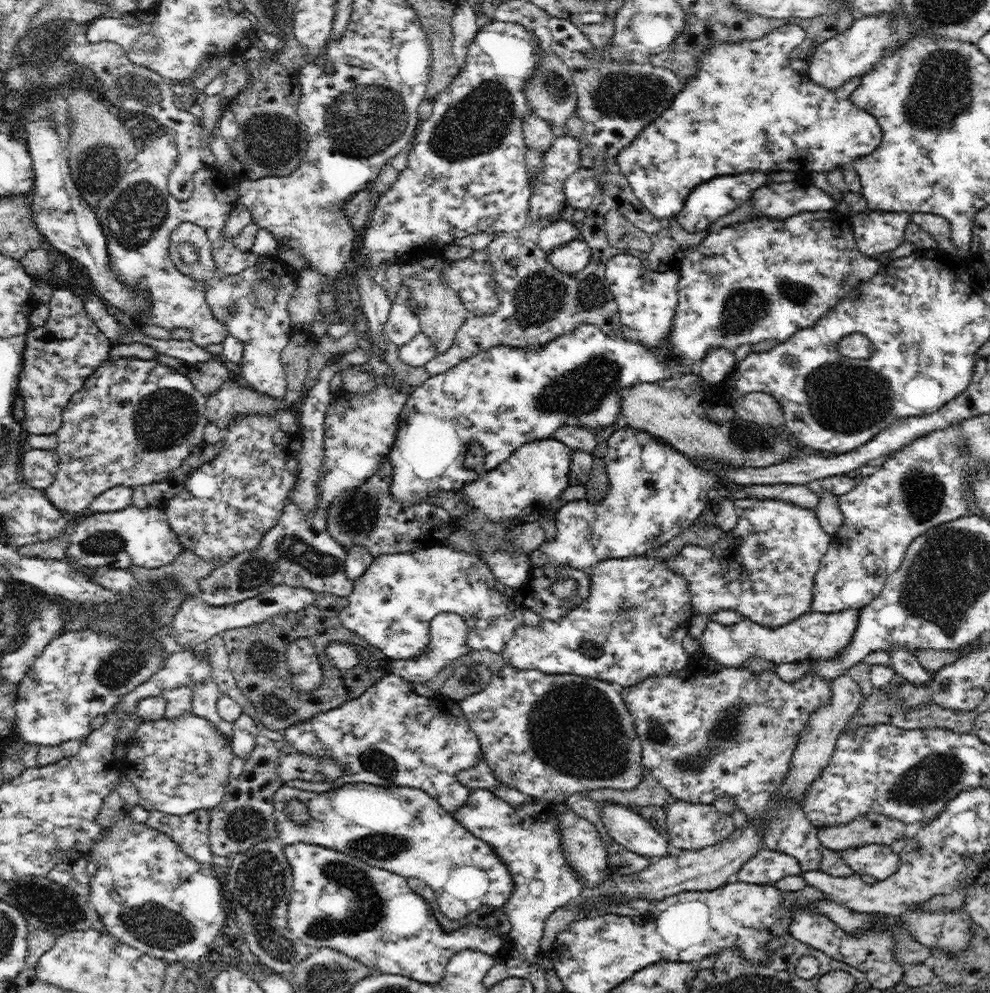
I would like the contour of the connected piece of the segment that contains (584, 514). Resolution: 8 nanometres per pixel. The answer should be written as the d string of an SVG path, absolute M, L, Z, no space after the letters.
M621 425L615 427L614 432L607 441L607 452L603 458L608 475L608 490L606 490L606 496L604 496L604 500L602 500L602 502L588 503L587 499L585 498L581 500L569 501L560 507L554 515L555 526L557 530L555 539L552 539L551 541L546 539L545 542L542 543L536 550L528 554L530 555L530 568L545 567L546 565L568 565L568 567L572 567L574 569L592 569L597 562L606 559L619 559L646 555L651 551L655 551L659 546L670 542L672 538L678 536L685 528L688 528L690 525L692 525L701 515L703 515L703 512L710 505L710 501L708 500L708 490L716 488L716 486L719 484L719 480L722 481L723 479L719 478L719 476L712 471L708 471L704 468L694 465L694 463L690 461L690 458L687 455L684 453L676 452L675 450L671 450L669 445L667 453L662 454L660 450L666 450L666 448L664 448L666 445L668 444L664 439L655 437L646 431L640 431L640 429L635 429L626 425L624 428Z

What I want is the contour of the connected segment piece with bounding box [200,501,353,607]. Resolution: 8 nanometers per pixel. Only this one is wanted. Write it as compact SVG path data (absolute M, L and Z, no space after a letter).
M291 501L284 506L278 522L262 536L262 542L256 550L240 552L228 562L219 564L206 578L200 578L202 599L212 606L224 607L227 604L242 602L247 598L268 592L276 585L304 587L314 594L329 592L341 597L348 597L353 590L353 581L348 578L345 569L347 550L332 538L328 532L327 519L322 519L315 512L304 516L303 512Z

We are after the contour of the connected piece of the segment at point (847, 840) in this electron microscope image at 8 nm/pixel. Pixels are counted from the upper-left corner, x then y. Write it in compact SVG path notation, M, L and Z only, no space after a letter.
M879 812L860 816L848 824L822 826L818 828L820 845L831 850L846 850L866 844L885 844L905 839L906 823L888 818Z

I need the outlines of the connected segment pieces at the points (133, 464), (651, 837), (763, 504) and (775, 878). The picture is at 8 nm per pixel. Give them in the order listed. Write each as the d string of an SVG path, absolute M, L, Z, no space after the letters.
M120 357L117 360L105 360L85 380L83 388L71 396L68 404L64 407L62 425L55 432L57 434L56 451L60 457L59 468L52 484L43 490L46 493L46 497L60 510L82 513L83 511L89 511L90 503L112 487L122 485L134 488L166 479L168 473L176 470L192 454L192 451L203 442L204 429L209 424L206 410L207 398L199 390L196 390L194 383L185 374L178 372L174 367L164 365L156 361L156 359L144 360L135 357Z
M604 801L602 821L618 844L650 859L668 856L668 838L658 833L659 825L648 822L631 806Z
M736 496L733 499L739 516L732 532L727 532L714 546L689 544L668 563L669 569L685 578L691 594L693 615L712 615L718 610L735 610L743 618L765 628L780 628L811 610L815 574L823 556L834 548L835 538L820 524L815 509L800 508L787 500Z
M762 846L737 873L739 882L777 884L784 876L796 876L802 872L797 858Z

